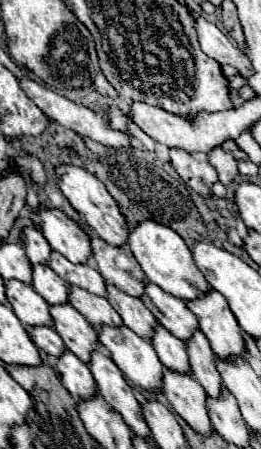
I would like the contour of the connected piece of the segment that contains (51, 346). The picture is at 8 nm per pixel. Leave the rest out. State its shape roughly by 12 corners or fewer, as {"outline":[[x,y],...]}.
{"outline":[[27,327],[31,341],[59,357],[63,339],[53,327]]}

